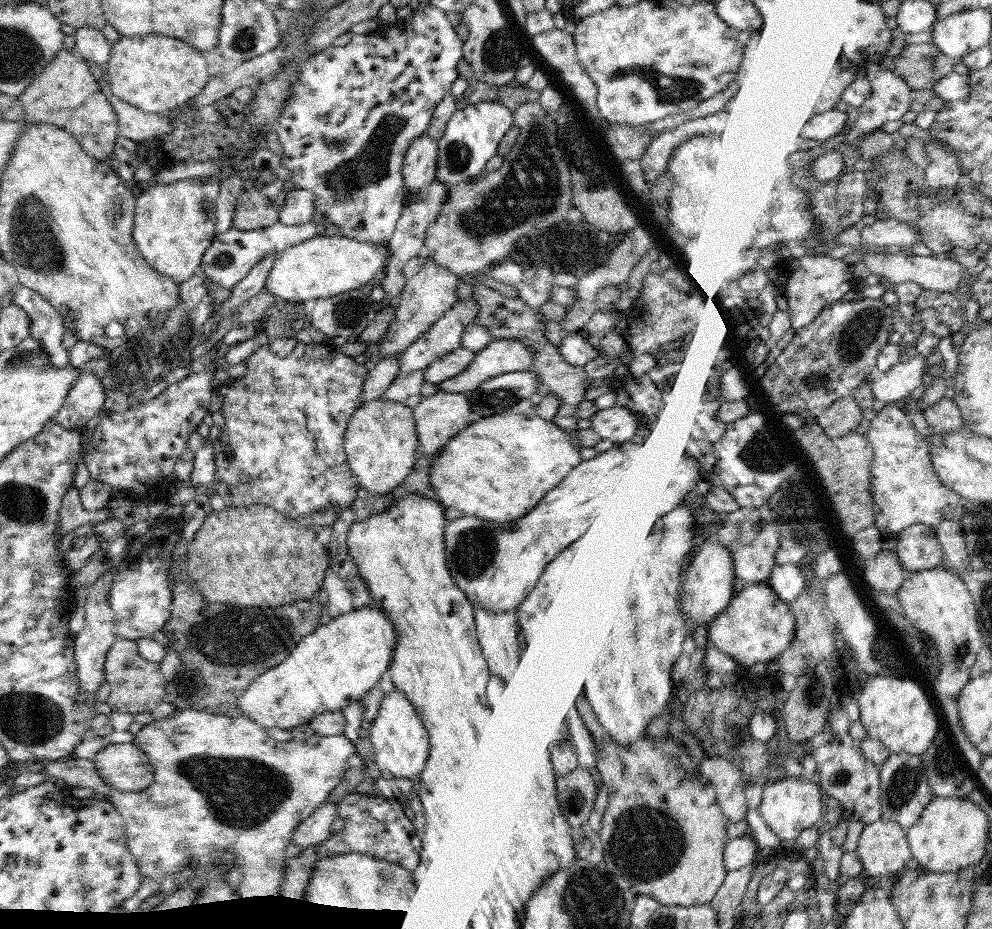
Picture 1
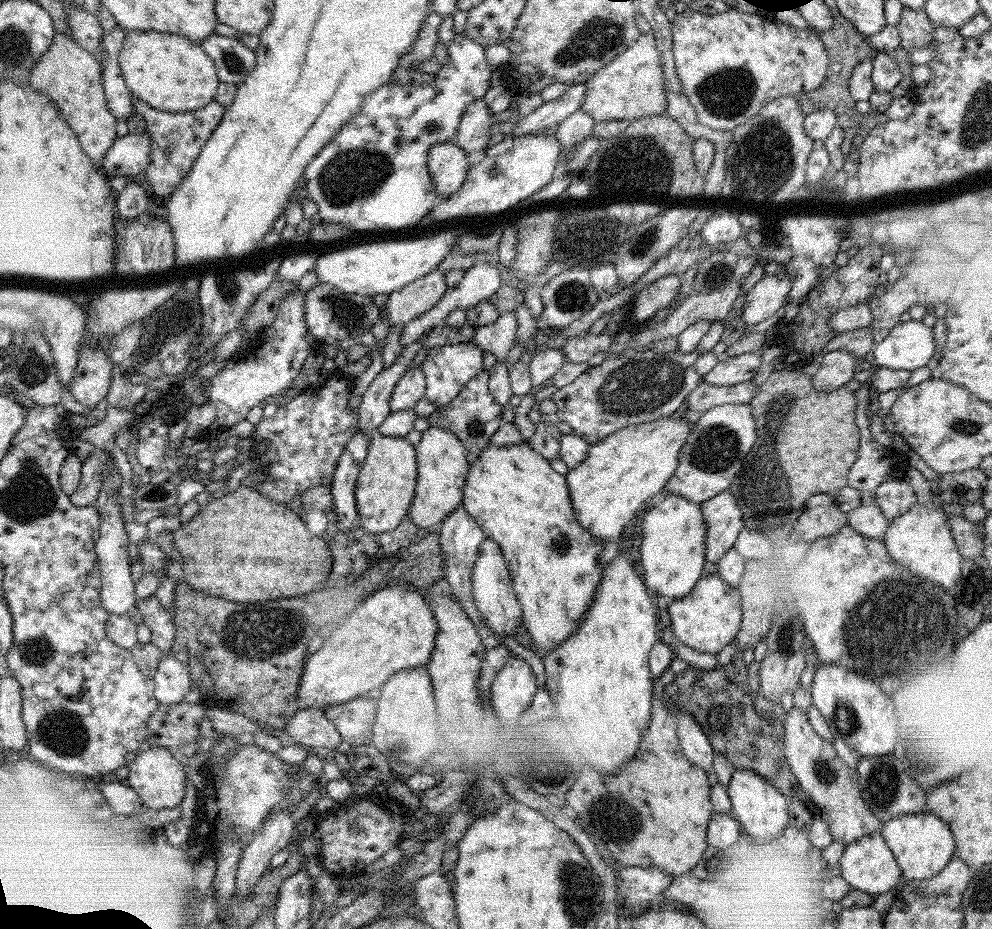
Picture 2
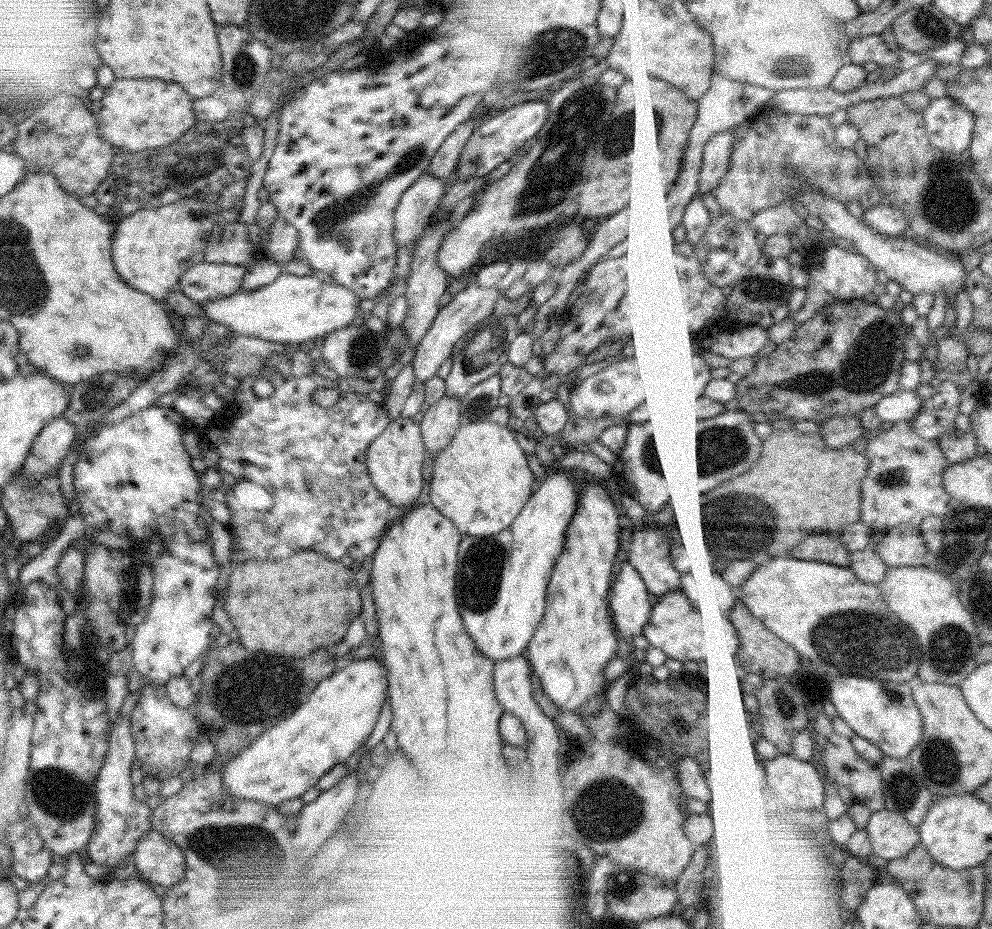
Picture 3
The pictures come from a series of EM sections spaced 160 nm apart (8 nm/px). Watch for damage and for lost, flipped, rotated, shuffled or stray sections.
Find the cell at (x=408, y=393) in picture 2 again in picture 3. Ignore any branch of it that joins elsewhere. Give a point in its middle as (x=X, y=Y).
(x=466, y=308)

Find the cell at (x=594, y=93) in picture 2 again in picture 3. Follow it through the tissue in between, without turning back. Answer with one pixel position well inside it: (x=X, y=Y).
(x=665, y=41)

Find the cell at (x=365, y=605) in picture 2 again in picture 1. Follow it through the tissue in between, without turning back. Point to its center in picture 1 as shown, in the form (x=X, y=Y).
(x=340, y=663)

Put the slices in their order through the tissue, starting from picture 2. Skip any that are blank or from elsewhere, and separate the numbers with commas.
2, 1, 3

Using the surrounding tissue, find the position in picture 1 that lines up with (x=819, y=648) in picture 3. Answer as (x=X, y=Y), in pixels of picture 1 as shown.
(x=866, y=645)

